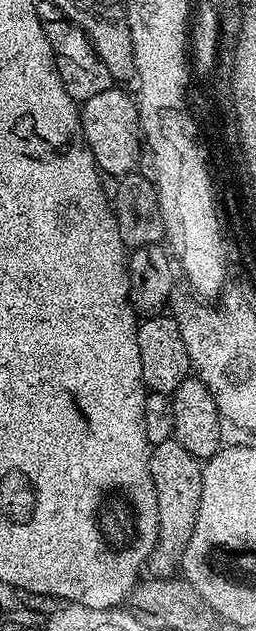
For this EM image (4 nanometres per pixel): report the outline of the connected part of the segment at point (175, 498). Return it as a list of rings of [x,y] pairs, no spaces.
[[[173,440],[153,447],[150,452],[150,475],[156,488],[156,512],[158,513],[158,535],[153,552],[148,556],[145,569],[156,578],[173,578],[179,573],[184,556],[184,548],[188,548],[188,540],[192,540],[192,532],[196,528],[196,516],[200,512],[200,488],[202,487],[203,463],[187,452],[183,446]]]

